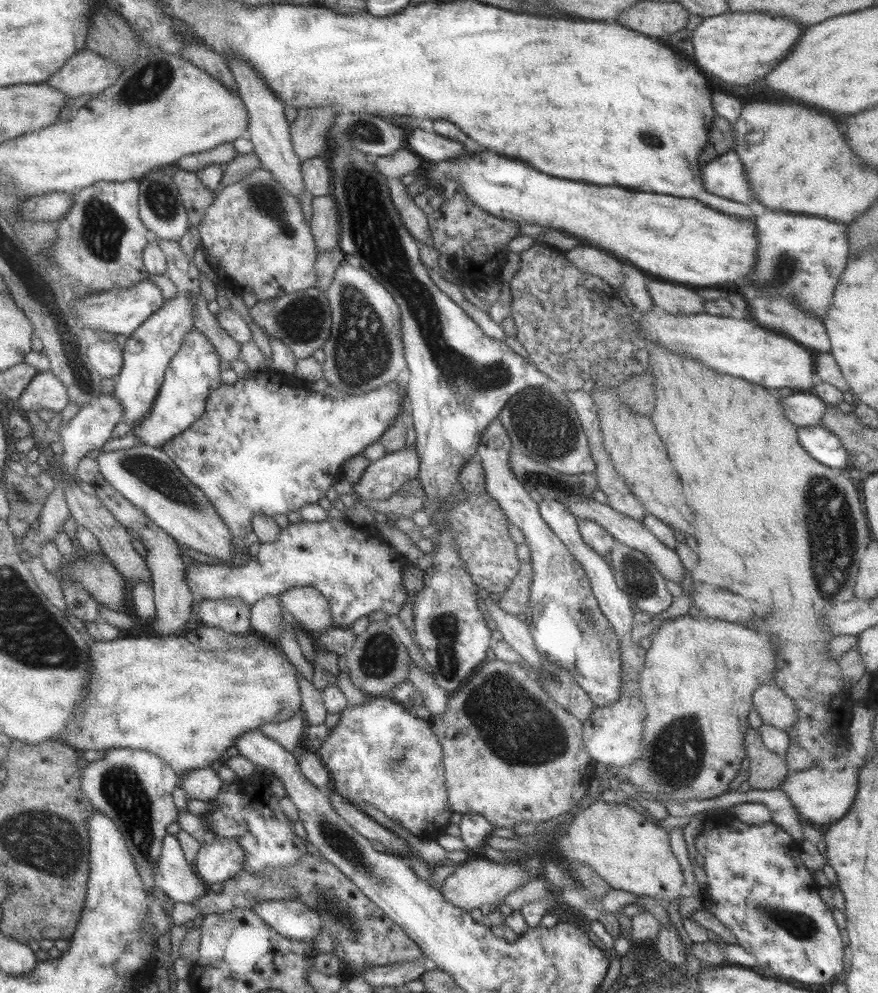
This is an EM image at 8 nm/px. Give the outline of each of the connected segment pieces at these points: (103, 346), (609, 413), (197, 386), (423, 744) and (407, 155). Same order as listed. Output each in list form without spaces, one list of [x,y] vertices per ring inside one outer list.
[[[114,341],[90,342],[87,348],[90,364],[103,378],[113,378],[120,374],[123,365],[123,348]]]
[[[614,387],[595,392],[593,396],[602,432],[603,444],[614,469],[624,478],[628,488],[641,500],[645,510],[663,520],[672,529],[694,534],[694,518],[682,494],[682,482],[670,463],[666,447],[648,415],[636,414],[620,404]]]
[[[196,328],[191,330],[165,370],[164,382],[148,418],[134,428],[134,435],[144,445],[158,447],[195,424],[204,415],[210,392],[214,392],[223,383],[220,379],[220,361],[220,355],[206,336]]]
[[[367,695],[362,704],[349,704],[341,712],[341,722],[330,729],[325,743],[316,753],[333,778],[331,788],[361,810],[367,804],[372,804],[390,820],[398,822],[408,832],[424,840],[446,833],[453,812],[445,783],[443,748],[430,721],[418,718],[413,709],[390,696]]]
[[[407,147],[397,150],[390,156],[376,157],[373,154],[367,154],[367,160],[370,160],[376,170],[382,176],[386,176],[388,180],[401,178],[409,172],[414,172],[414,170],[421,168],[424,162],[424,158]]]

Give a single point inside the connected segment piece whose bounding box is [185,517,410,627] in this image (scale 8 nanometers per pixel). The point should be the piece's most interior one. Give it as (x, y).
(358, 574)

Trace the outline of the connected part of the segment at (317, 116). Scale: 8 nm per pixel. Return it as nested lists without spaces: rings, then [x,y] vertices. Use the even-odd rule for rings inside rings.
[[[300,108],[297,113],[290,124],[294,152],[301,160],[314,158],[326,149],[327,132],[336,118],[334,108]]]

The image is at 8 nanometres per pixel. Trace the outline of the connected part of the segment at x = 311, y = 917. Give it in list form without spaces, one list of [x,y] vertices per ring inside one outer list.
[[[266,900],[252,907],[254,914],[289,940],[314,942],[322,931],[318,912],[296,900]]]

